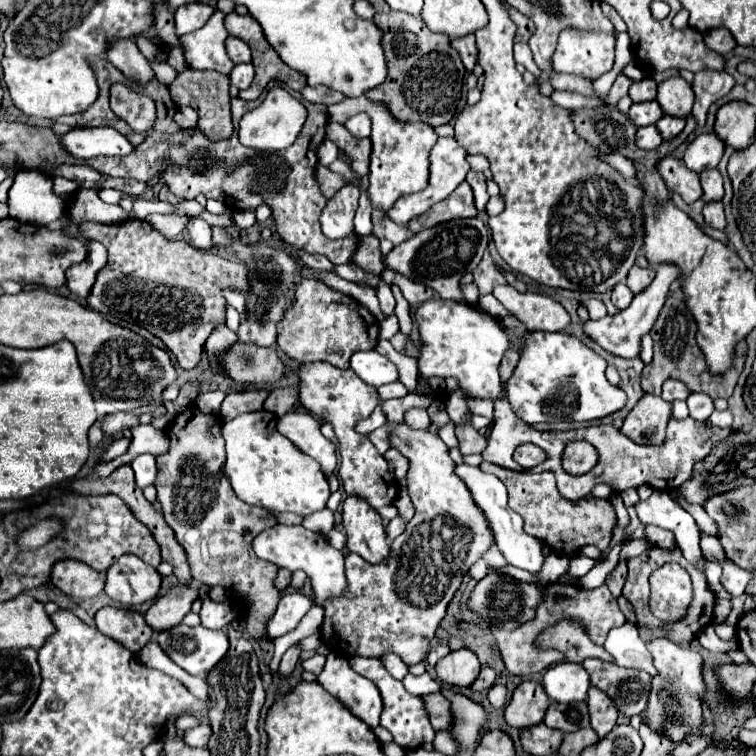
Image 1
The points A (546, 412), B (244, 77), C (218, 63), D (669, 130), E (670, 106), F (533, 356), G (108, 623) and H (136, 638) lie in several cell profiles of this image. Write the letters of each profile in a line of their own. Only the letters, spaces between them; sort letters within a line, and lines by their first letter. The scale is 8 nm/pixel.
A F
B
C
D
E
G H

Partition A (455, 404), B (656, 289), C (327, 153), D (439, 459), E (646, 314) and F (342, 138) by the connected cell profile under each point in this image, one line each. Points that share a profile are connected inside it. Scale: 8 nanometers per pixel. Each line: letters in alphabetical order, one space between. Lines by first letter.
A
B E
C
D
F

